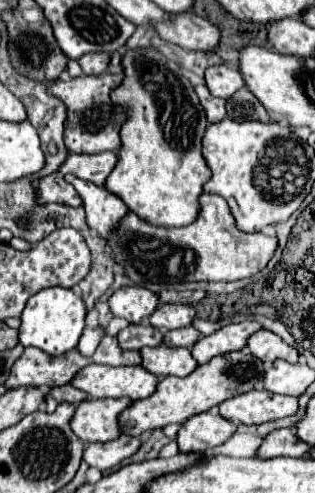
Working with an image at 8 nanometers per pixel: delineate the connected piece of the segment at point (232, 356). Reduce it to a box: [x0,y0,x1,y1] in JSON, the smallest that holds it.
[120,350,264,436]

